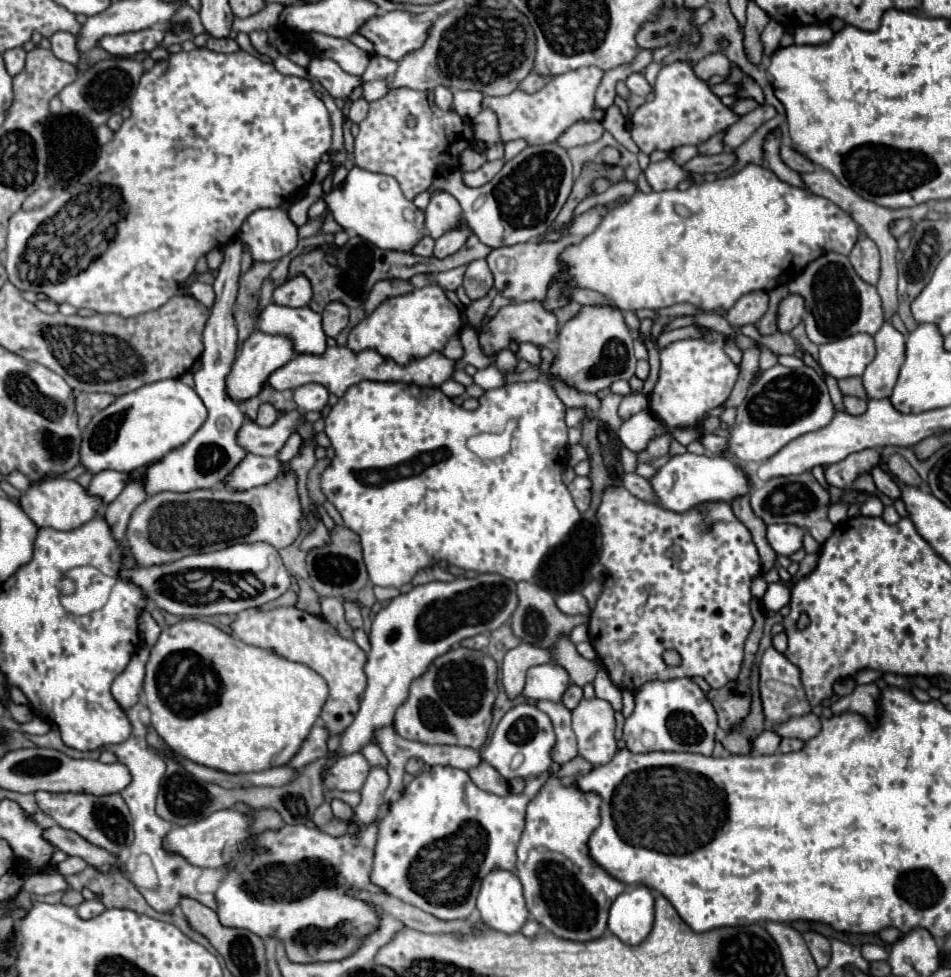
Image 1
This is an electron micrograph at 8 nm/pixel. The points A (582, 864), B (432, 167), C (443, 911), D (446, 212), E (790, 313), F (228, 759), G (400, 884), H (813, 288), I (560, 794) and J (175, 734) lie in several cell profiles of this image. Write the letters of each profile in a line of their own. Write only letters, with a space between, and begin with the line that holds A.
A I
B
C G
D
E
F J
H

